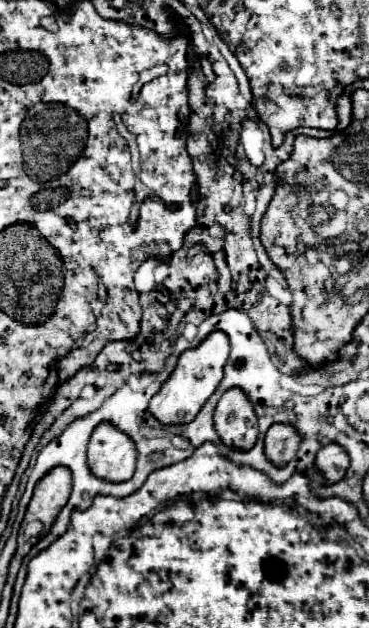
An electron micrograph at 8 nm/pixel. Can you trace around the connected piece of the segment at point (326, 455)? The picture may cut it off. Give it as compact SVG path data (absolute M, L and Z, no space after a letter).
M329 443L329 445L321 447L321 451L317 453L315 467L323 473L327 485L333 485L345 477L347 467L349 467L349 457L341 445Z

